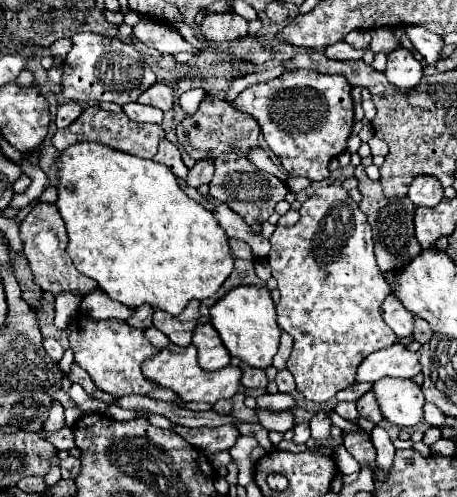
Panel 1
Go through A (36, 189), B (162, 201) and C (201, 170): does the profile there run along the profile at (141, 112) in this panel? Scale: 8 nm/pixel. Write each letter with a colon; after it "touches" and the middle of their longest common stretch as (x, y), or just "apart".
A: apart
B: apart
C: apart

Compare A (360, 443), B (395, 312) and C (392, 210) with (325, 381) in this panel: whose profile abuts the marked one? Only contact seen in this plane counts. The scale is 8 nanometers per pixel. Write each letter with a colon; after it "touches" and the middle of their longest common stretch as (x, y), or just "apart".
A: apart
B: touches (384, 320)
C: touches (372, 238)

